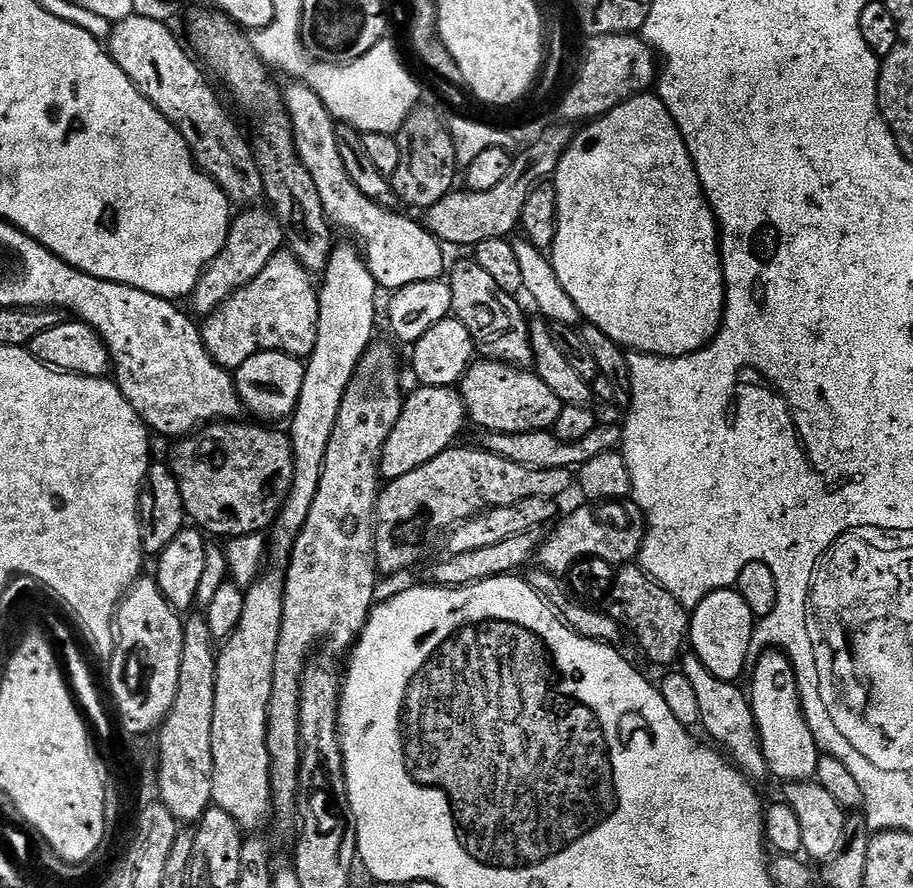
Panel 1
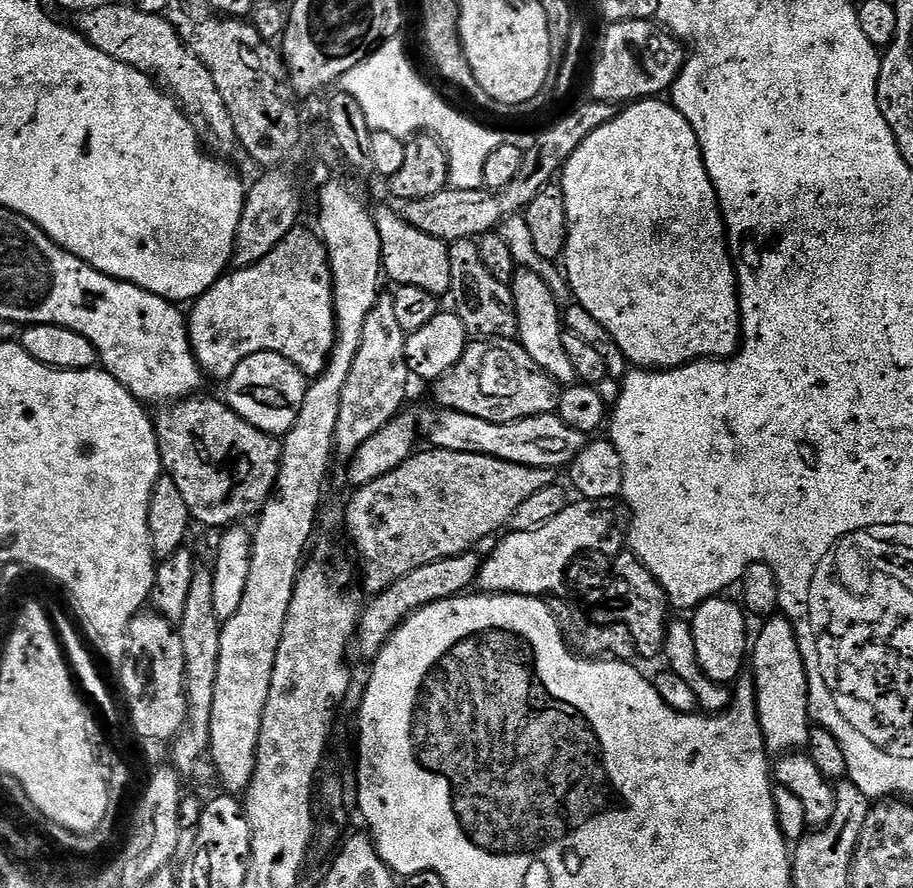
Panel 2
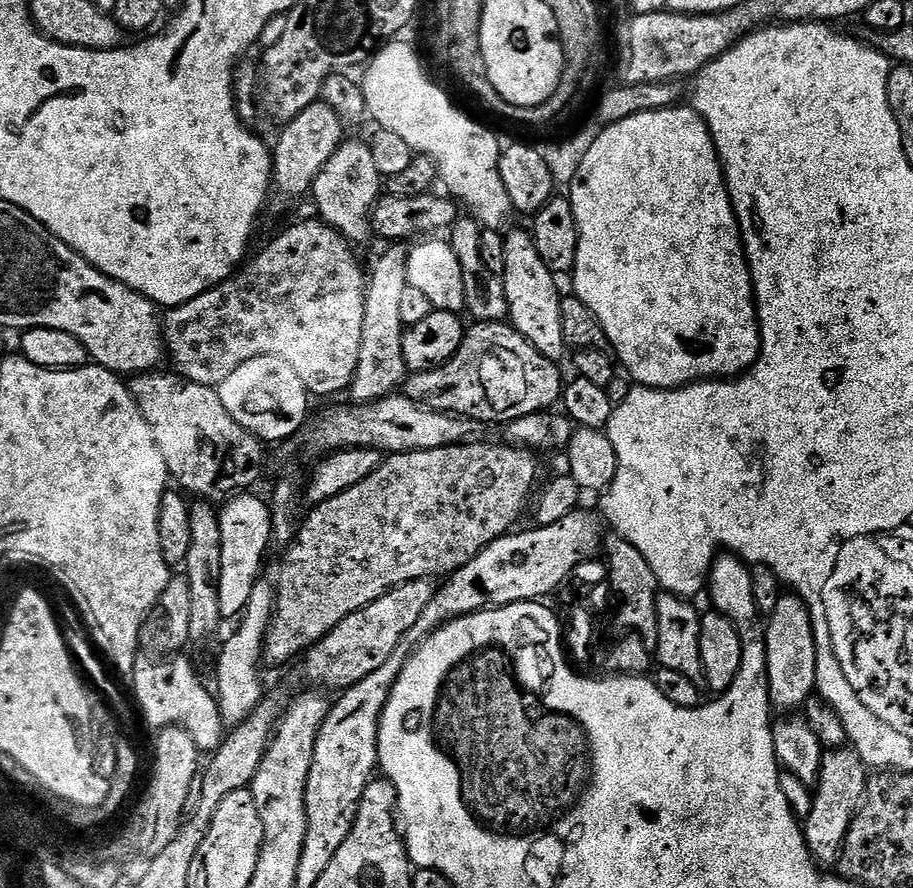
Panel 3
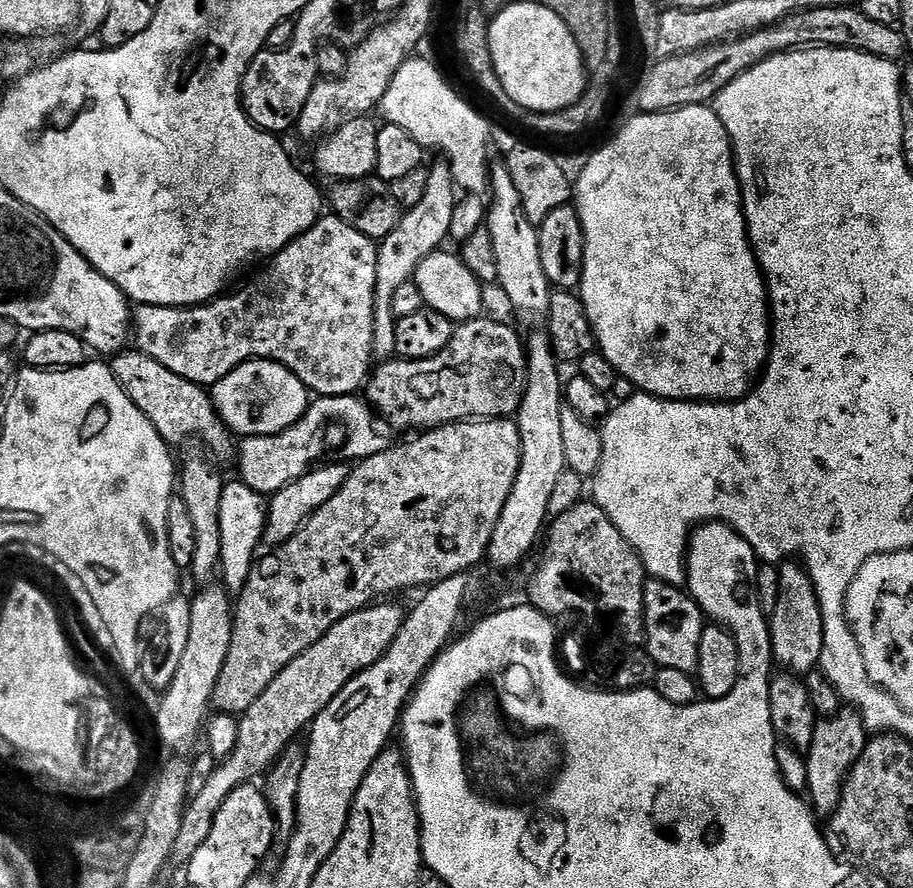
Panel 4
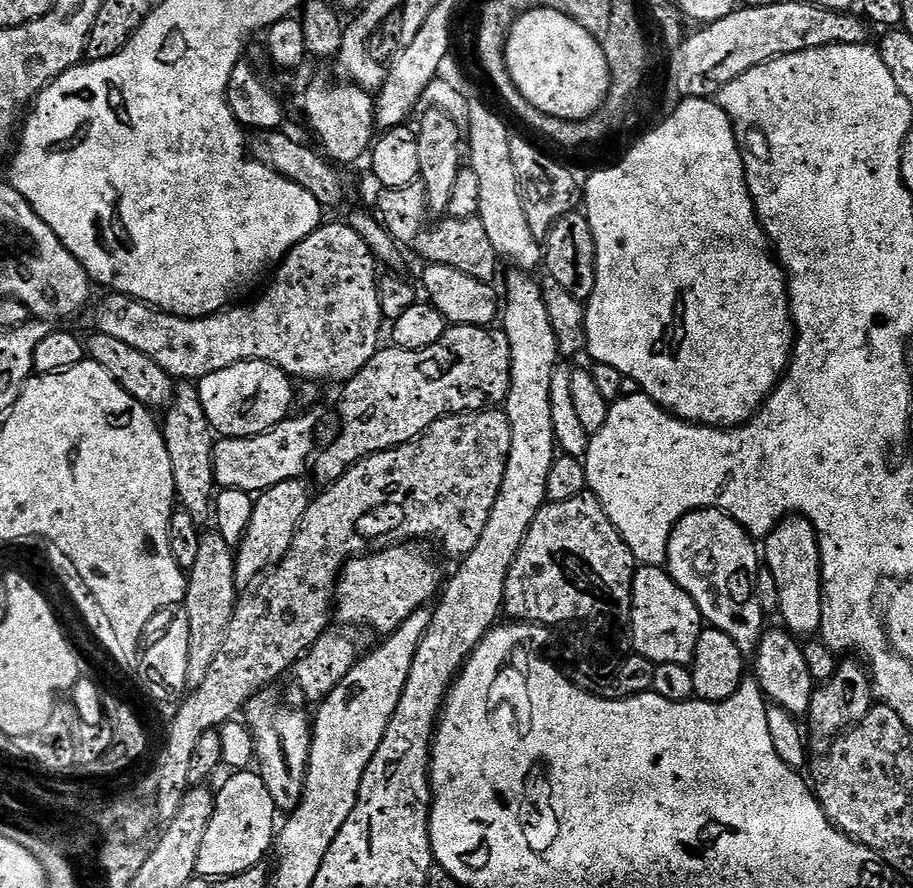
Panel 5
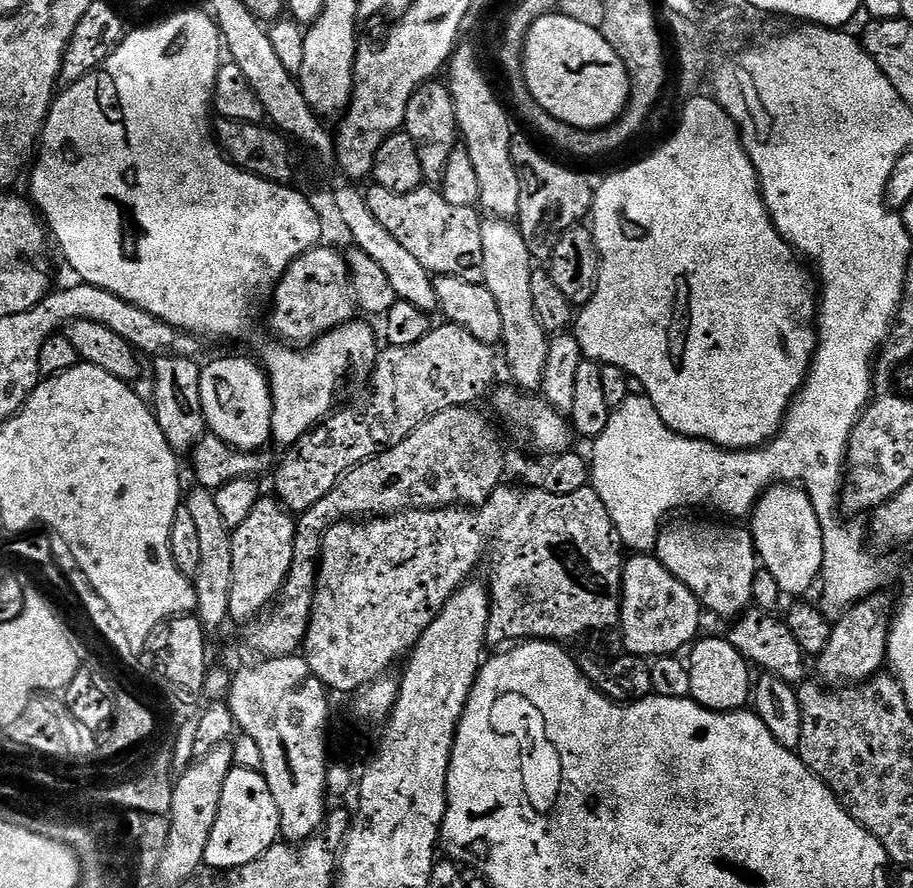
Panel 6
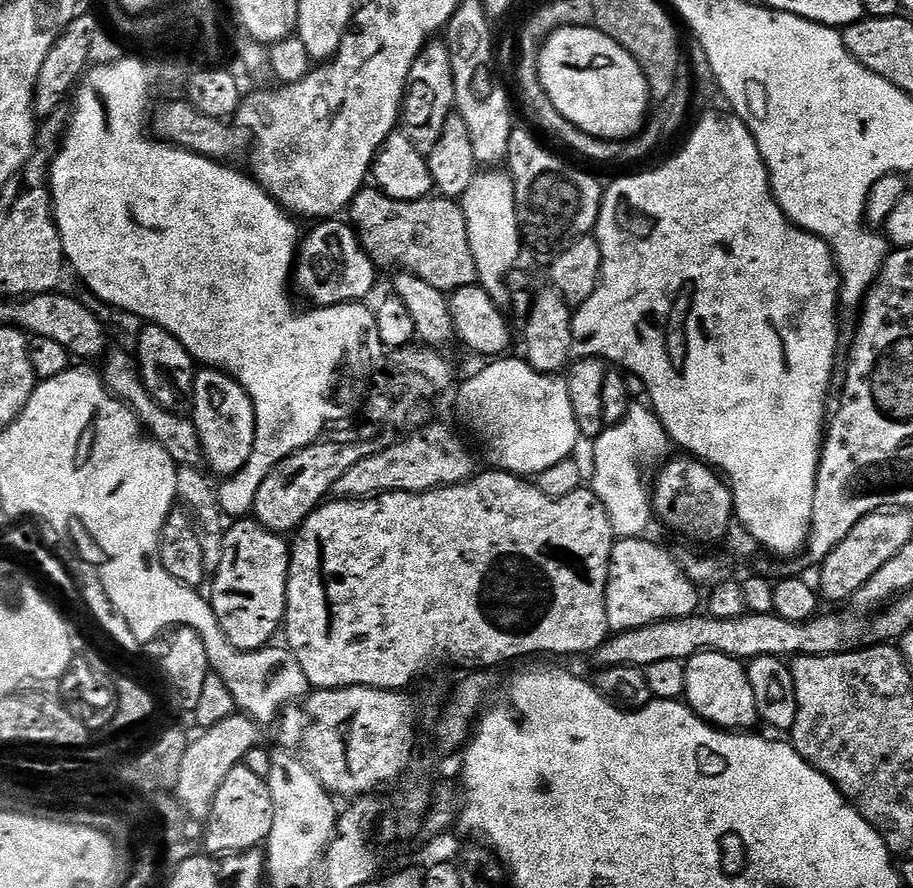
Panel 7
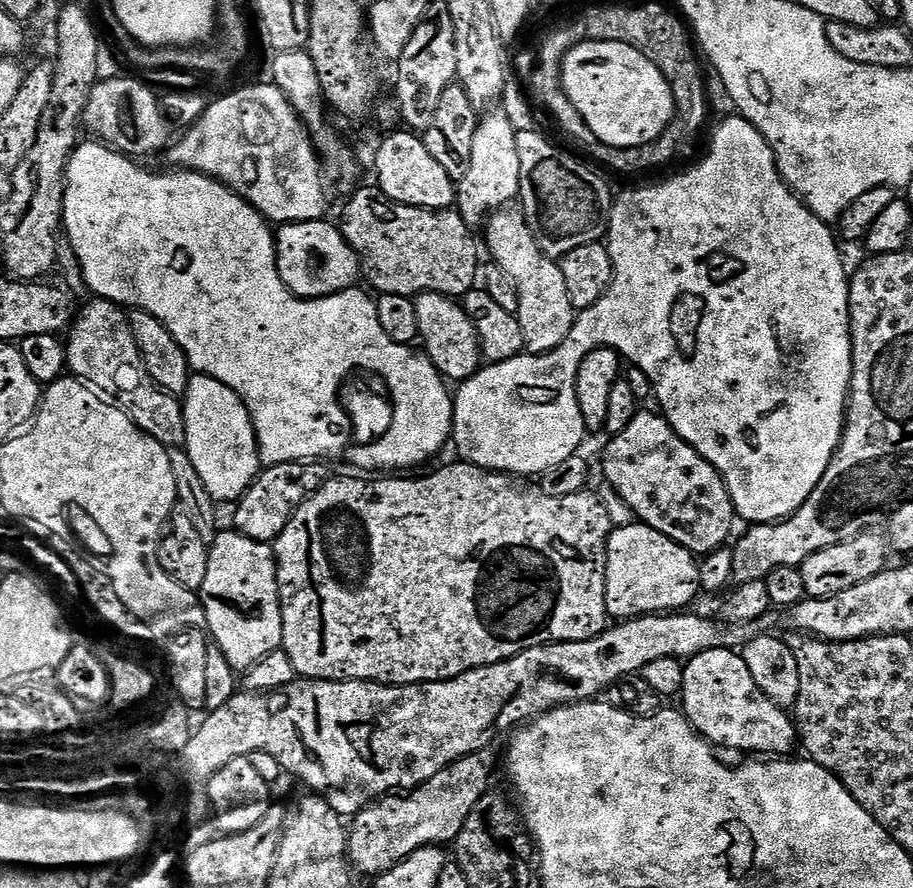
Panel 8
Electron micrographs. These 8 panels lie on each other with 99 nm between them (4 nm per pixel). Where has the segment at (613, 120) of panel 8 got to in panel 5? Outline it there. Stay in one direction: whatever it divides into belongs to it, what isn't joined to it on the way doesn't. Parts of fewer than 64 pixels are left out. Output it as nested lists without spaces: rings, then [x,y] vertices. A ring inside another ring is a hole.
[[[535,8],[513,22],[508,31],[508,41],[504,43],[504,65],[508,67],[512,85],[520,91],[522,98],[526,98],[528,104],[533,104],[537,112],[559,120],[584,120],[599,111],[612,82],[603,43],[578,26],[574,18],[558,10]]]

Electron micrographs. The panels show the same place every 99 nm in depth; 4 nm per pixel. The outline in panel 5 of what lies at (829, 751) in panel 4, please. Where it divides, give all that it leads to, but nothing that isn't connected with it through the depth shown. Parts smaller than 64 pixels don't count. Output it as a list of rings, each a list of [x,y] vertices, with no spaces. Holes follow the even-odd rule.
[[[856,658],[841,659],[836,665],[833,676],[821,683],[812,693],[806,717],[806,732],[813,749],[827,749],[832,741],[844,735],[858,722],[862,722],[862,718],[874,706],[874,685],[869,669],[859,659],[856,659],[857,661],[852,659]]]

